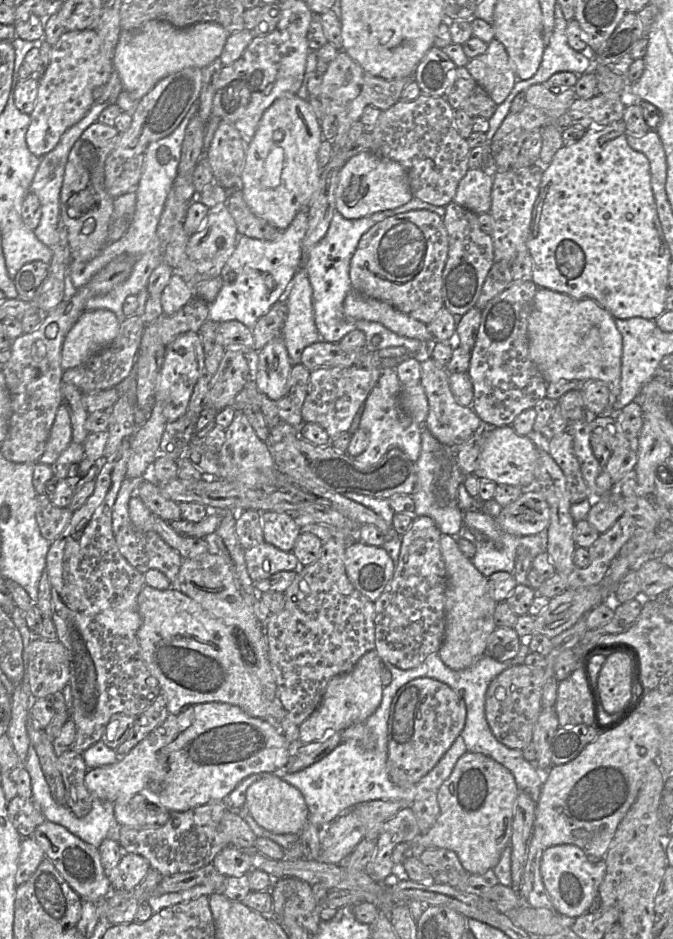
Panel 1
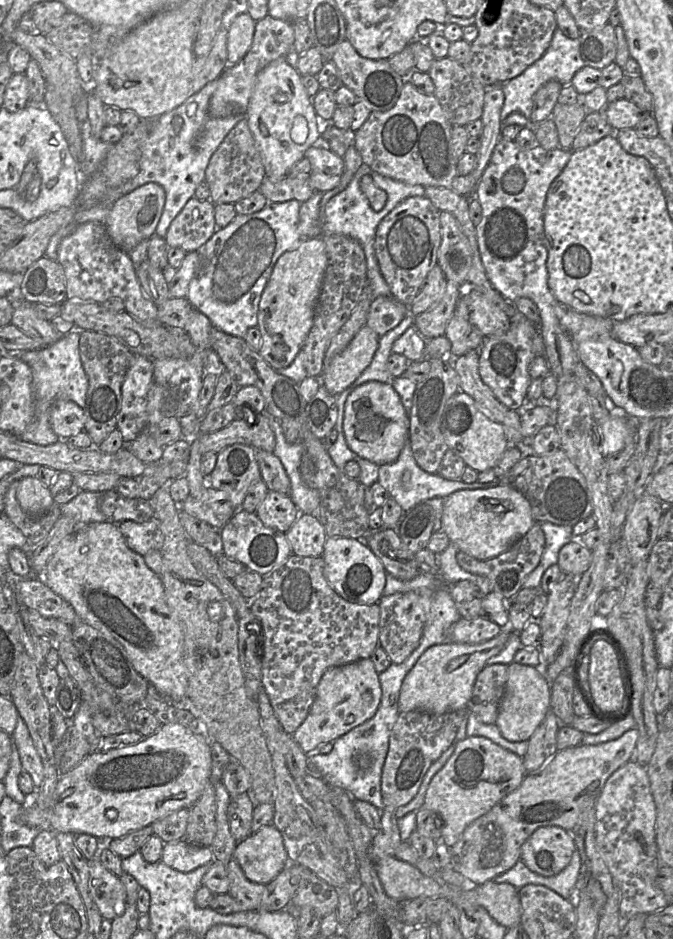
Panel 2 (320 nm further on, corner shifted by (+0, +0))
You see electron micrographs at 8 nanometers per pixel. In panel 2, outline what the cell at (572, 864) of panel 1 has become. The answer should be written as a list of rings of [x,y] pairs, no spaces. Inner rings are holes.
[[[543,826],[535,830],[521,847],[521,860],[542,876],[560,873],[576,850],[570,831],[559,826]]]

